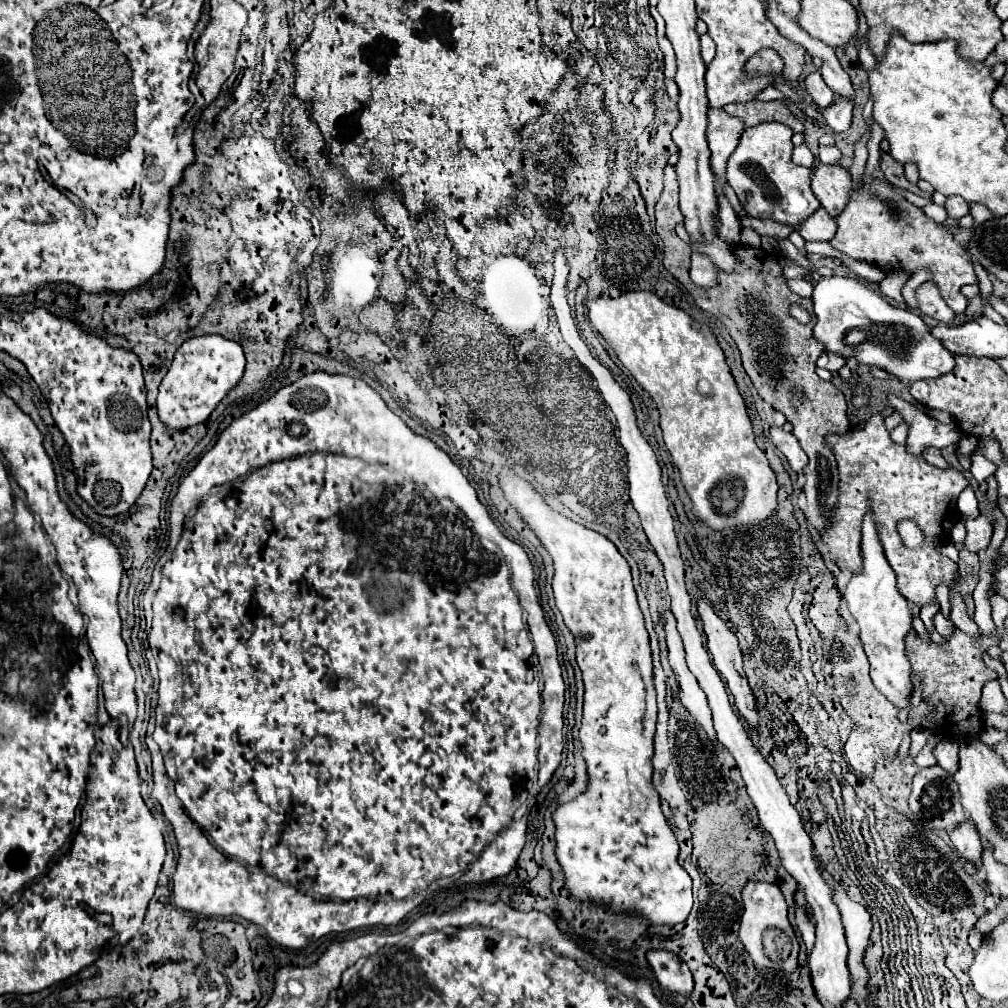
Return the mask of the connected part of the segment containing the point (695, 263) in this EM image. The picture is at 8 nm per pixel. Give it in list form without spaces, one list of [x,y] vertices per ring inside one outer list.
[[[692,250],[692,268],[690,268],[692,282],[702,288],[710,288],[716,284],[716,274],[718,274],[718,268],[706,256]]]

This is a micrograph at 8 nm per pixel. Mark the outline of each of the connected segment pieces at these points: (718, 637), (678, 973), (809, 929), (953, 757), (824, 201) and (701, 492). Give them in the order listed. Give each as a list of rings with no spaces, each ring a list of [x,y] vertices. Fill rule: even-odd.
[[[698,592],[696,608],[698,608],[698,614],[700,614],[702,622],[704,622],[704,632],[706,632],[706,638],[708,638],[708,652],[712,654],[712,662],[714,662],[718,674],[722,676],[722,680],[724,680],[726,686],[728,686],[728,690],[732,692],[740,716],[742,716],[750,726],[756,726],[756,724],[758,724],[756,702],[754,702],[754,694],[752,694],[752,690],[750,690],[750,686],[748,686],[748,678],[746,678],[746,672],[744,672],[744,664],[742,664],[744,654],[742,654],[742,650],[740,650],[738,638],[730,632],[730,628],[726,626],[726,622],[714,612],[710,598],[708,598],[704,592]]]
[[[650,950],[646,954],[656,982],[662,990],[662,994],[670,996],[670,994],[682,994],[682,996],[690,996],[694,990],[694,980],[692,980],[692,972],[688,970],[686,964],[682,964],[682,960],[678,960],[678,956],[674,956],[672,952],[662,952],[662,950]]]
[[[796,908],[796,924],[798,924],[798,930],[802,934],[802,940],[806,944],[806,950],[810,952],[810,948],[814,946],[814,926],[810,922],[806,922],[804,912],[800,908]]]
[[[942,740],[936,748],[934,748],[936,760],[942,768],[946,768],[946,772],[956,772],[958,770],[958,744],[954,740]]]
[[[822,164],[812,168],[812,190],[830,216],[838,216],[848,204],[852,176],[842,164]]]
[[[628,290],[616,300],[598,296],[588,300],[586,306],[592,326],[602,334],[602,338],[616,352],[618,360],[656,402],[660,412],[660,428],[664,432],[664,444],[680,470],[682,484],[686,486],[686,492],[694,504],[694,514],[714,530],[728,526],[744,528],[766,520],[776,510],[776,474],[772,472],[764,452],[754,442],[754,430],[746,412],[746,404],[738,392],[724,352],[718,346],[712,330],[706,324],[694,320],[684,310],[664,304],[656,294],[646,290]],[[702,384],[706,384],[708,390],[702,390]],[[716,502],[734,502],[736,508],[724,512],[716,506]]]

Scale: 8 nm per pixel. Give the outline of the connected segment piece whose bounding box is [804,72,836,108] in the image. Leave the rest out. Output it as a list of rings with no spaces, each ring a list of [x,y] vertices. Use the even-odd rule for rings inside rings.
[[[820,72],[808,74],[806,80],[804,80],[804,84],[806,84],[808,94],[812,96],[812,100],[814,100],[820,108],[826,108],[826,106],[830,106],[830,104],[834,102],[836,96],[834,96],[834,92],[826,86],[826,82],[824,82],[822,76],[820,76]]]

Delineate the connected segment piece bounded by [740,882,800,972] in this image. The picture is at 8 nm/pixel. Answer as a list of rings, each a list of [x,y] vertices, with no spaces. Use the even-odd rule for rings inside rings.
[[[750,882],[744,892],[742,892],[742,898],[744,898],[744,914],[742,914],[742,922],[740,922],[740,940],[746,948],[746,952],[752,956],[752,960],[760,966],[760,968],[770,968],[770,970],[782,970],[782,972],[794,972],[798,970],[798,952],[800,952],[800,946],[798,946],[798,940],[796,940],[796,934],[790,926],[790,920],[788,920],[788,904],[780,892],[778,886],[774,884],[764,884],[764,882]],[[768,928],[780,928],[782,932],[788,934],[788,938],[792,940],[794,948],[792,948],[792,956],[788,962],[770,962],[764,954],[764,946],[762,946],[762,934],[768,930]]]

